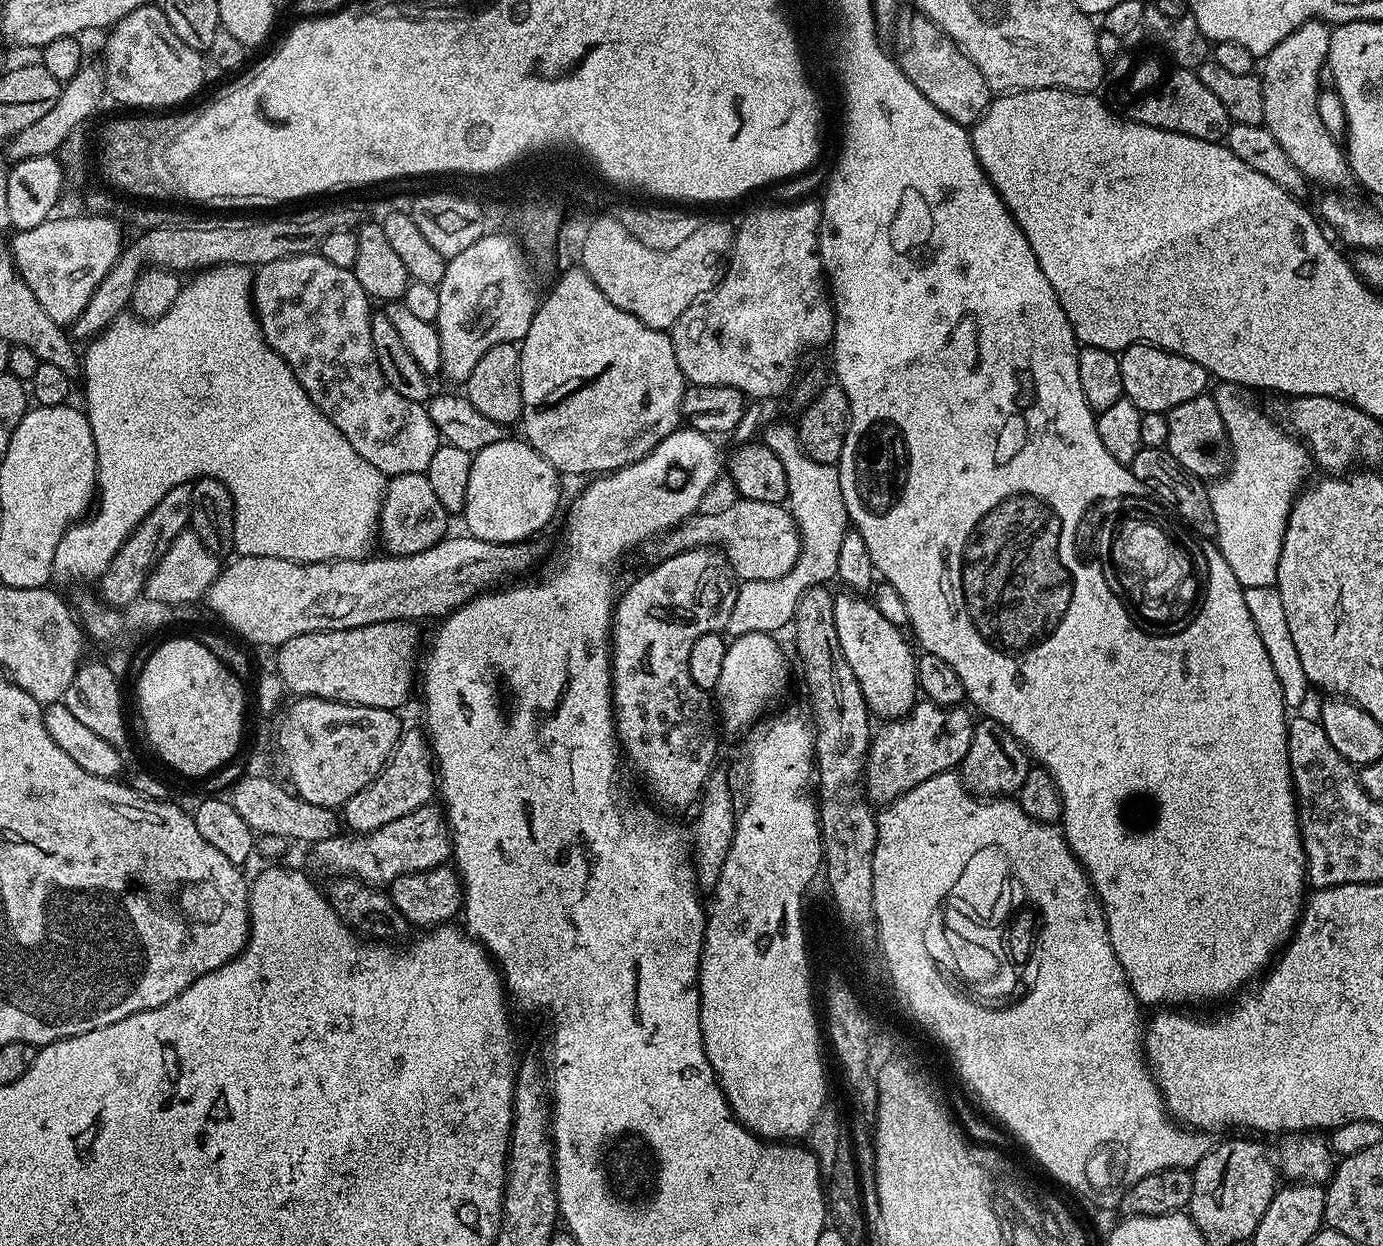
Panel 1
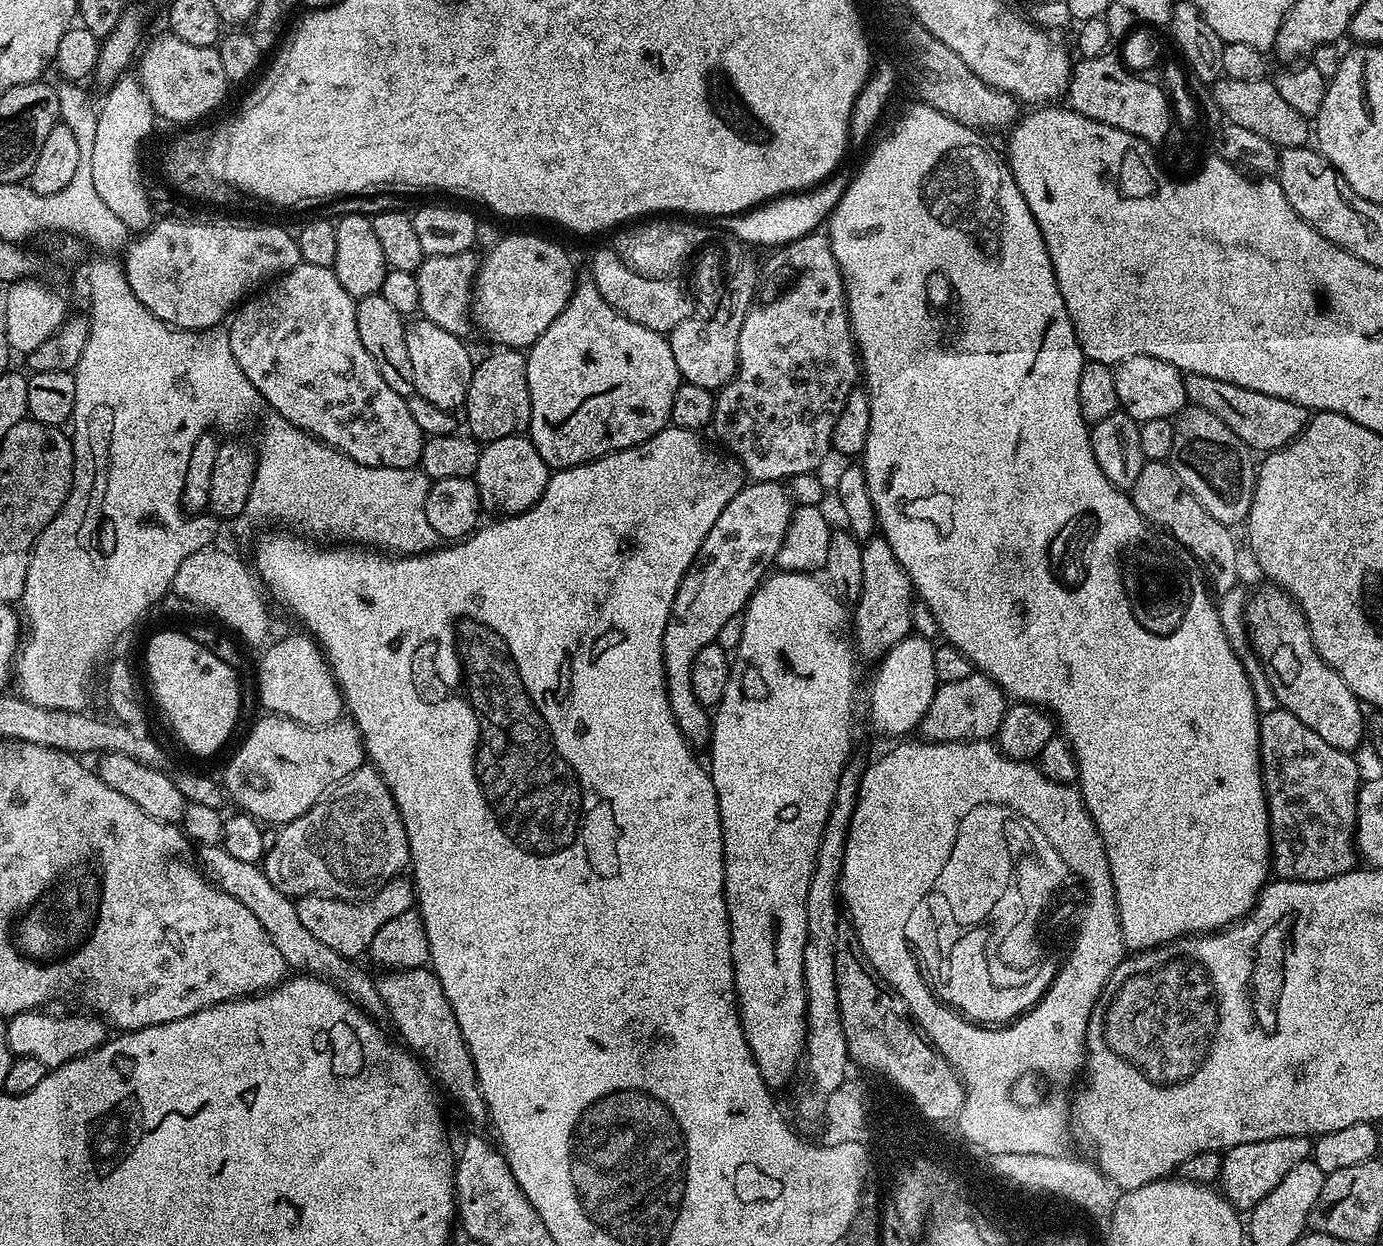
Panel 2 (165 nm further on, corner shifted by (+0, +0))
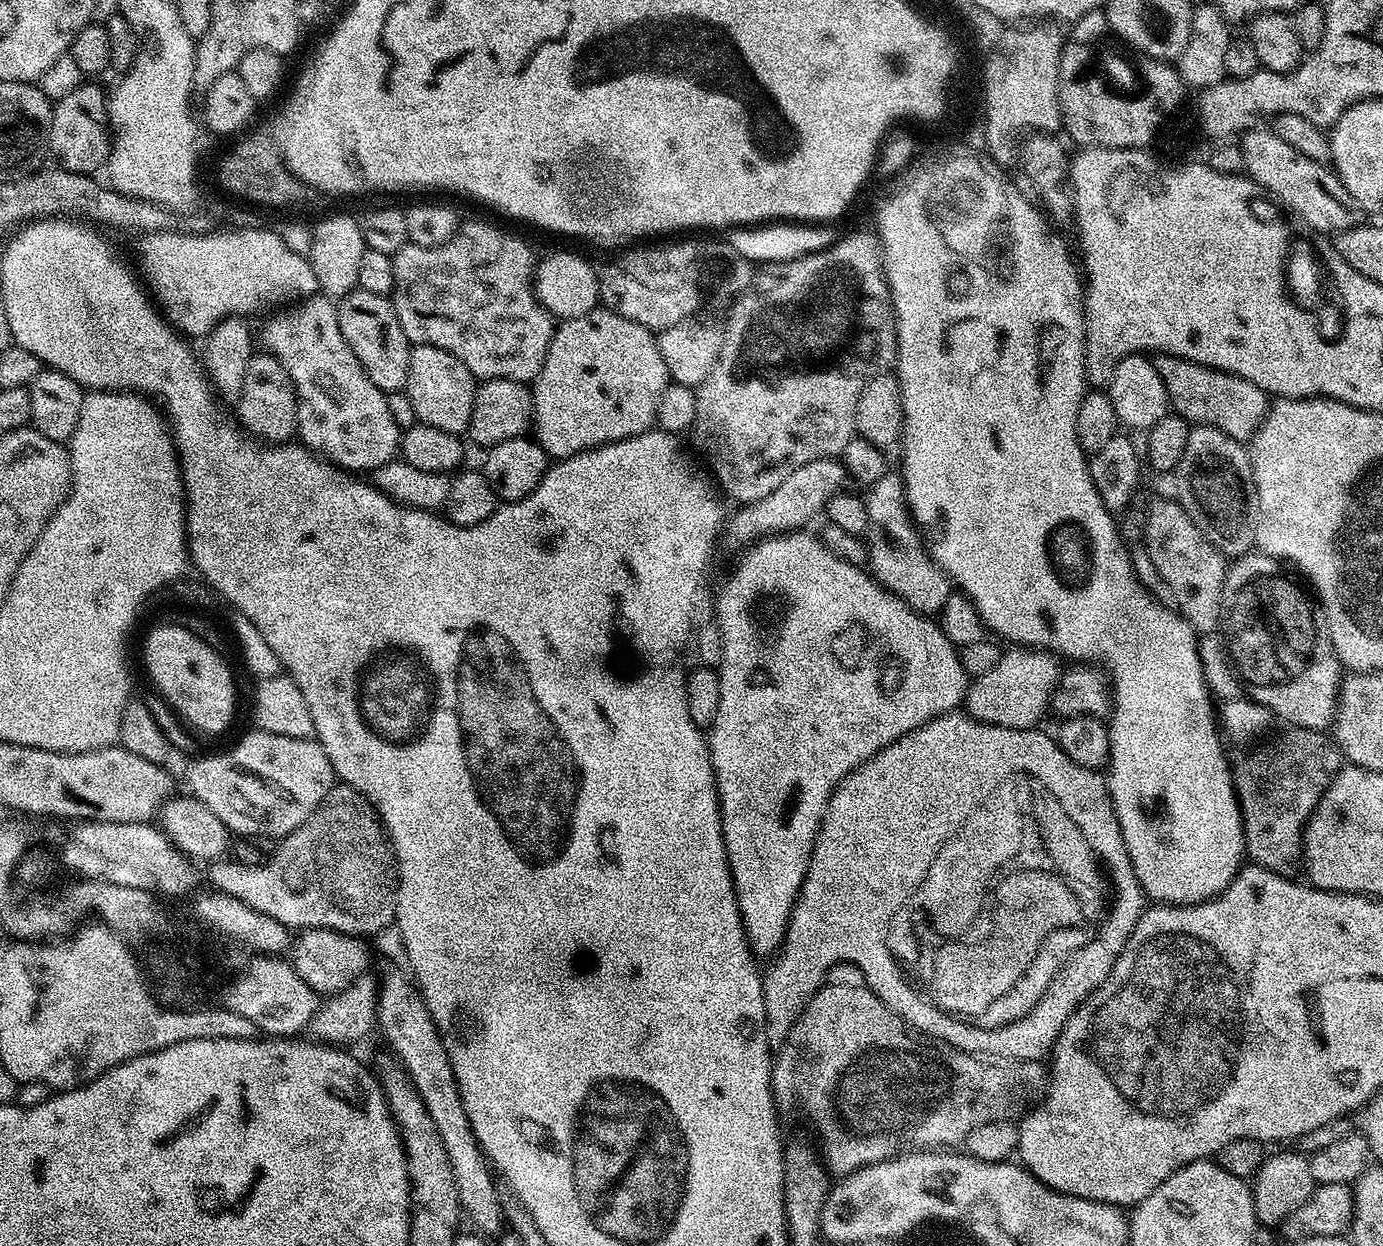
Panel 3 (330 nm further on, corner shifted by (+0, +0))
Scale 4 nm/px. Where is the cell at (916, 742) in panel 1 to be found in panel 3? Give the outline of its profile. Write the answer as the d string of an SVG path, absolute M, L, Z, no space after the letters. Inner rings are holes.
M1009 647L1001 651L998 663L986 670L986 674L975 677L964 693L963 707L967 715L983 724L1006 726L1007 728L1035 728L1041 722L1044 711L1049 711L1052 691L1062 675L1061 661L1051 652L1034 648Z

